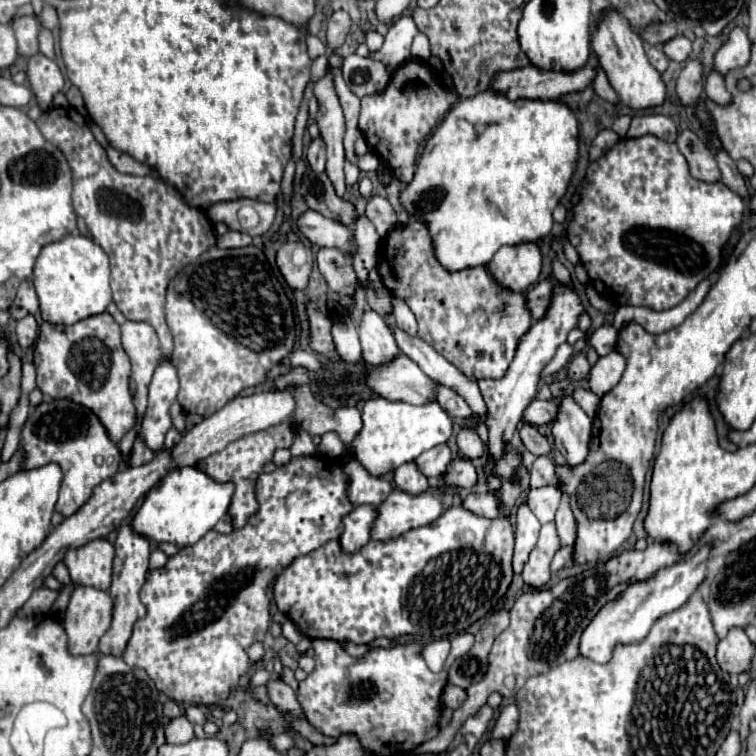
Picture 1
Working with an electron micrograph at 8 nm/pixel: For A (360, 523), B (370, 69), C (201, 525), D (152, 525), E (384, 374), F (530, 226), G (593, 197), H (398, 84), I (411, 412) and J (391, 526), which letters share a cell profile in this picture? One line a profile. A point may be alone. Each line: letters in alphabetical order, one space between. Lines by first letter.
A
B
C D
E
F
G
H
I
J

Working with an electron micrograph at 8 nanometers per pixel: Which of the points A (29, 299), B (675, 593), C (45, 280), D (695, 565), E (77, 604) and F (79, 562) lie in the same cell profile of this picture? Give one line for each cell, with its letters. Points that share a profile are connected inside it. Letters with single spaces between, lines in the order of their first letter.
A
B D
C
E
F

